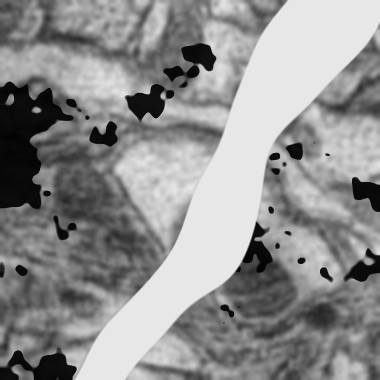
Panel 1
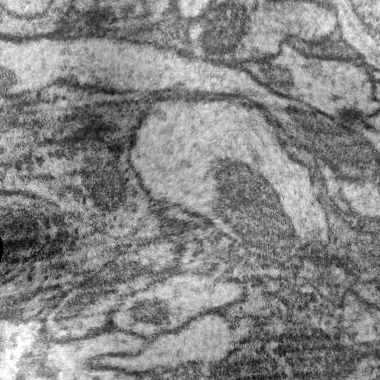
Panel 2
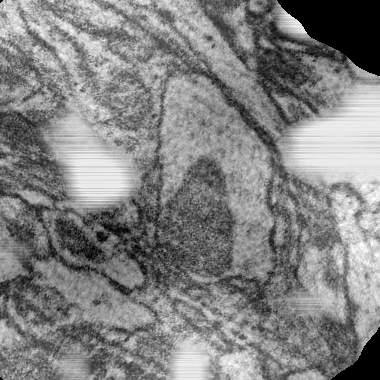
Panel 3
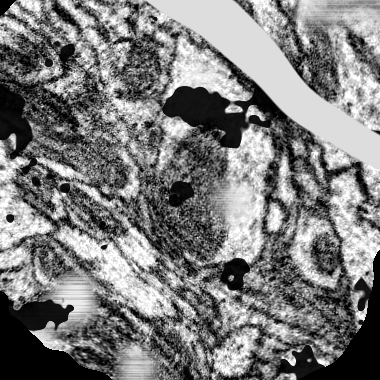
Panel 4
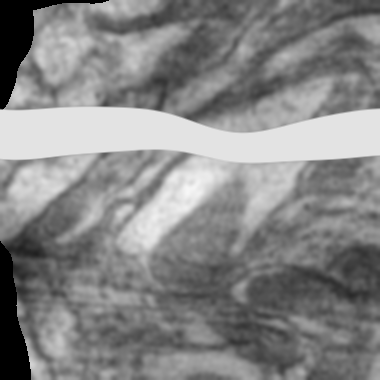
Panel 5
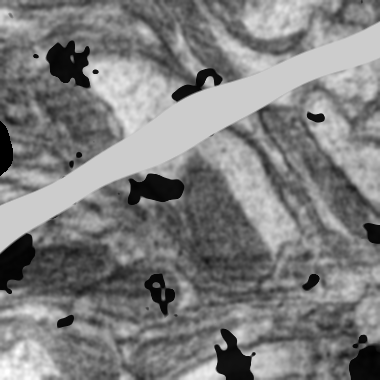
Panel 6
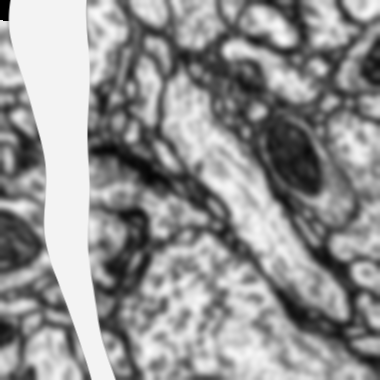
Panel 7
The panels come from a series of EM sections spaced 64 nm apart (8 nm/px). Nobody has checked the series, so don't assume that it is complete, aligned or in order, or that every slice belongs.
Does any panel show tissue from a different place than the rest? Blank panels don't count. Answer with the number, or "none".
7

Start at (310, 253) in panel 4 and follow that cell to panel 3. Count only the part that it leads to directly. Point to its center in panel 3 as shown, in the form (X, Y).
(321, 271)

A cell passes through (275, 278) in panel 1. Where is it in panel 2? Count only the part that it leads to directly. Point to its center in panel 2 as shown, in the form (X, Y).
(228, 156)

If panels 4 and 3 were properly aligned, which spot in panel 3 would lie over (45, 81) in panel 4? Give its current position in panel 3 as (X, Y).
(22, 102)

